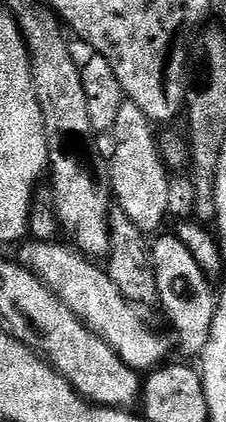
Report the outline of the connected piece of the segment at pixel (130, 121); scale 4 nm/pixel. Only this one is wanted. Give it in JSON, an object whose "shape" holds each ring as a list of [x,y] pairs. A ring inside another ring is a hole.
{"shape":[[[124,99],[121,110],[117,114],[117,122],[115,123],[115,127],[113,129],[113,137],[115,136],[115,153],[113,153],[111,156],[111,176],[109,175],[109,183],[114,199],[117,201],[118,207],[125,214],[129,214],[129,219],[131,219],[131,221],[133,221],[133,223],[135,223],[135,225],[137,225],[142,232],[146,232],[148,234],[159,230],[154,230],[154,228],[161,227],[163,224],[163,219],[168,219],[169,213],[171,211],[171,207],[169,206],[169,186],[171,185],[173,176],[172,173],[167,173],[167,171],[169,171],[169,165],[165,159],[164,153],[161,151],[161,144],[159,148],[159,140],[157,137],[155,137],[155,131],[157,131],[156,125],[145,114],[145,110],[141,110],[141,106],[137,106],[131,100]]]}

